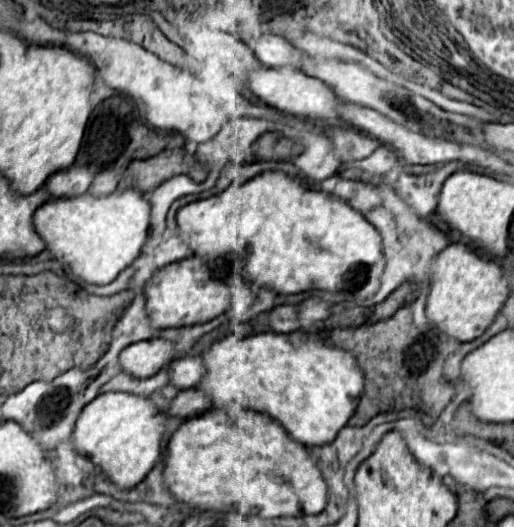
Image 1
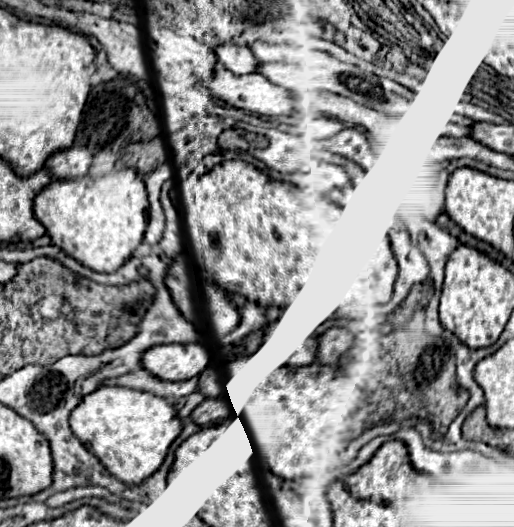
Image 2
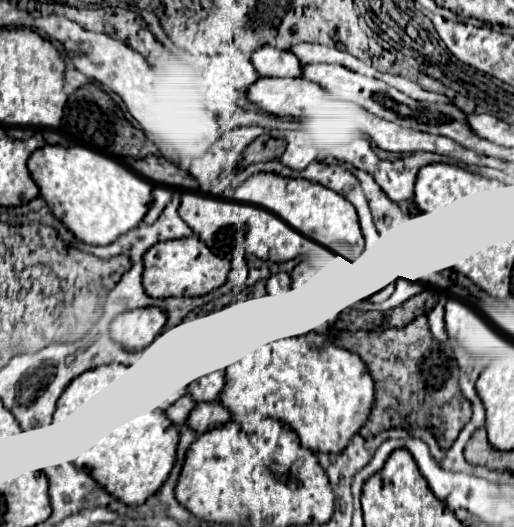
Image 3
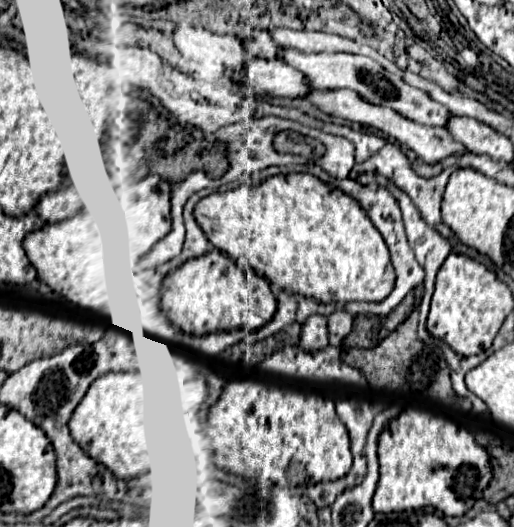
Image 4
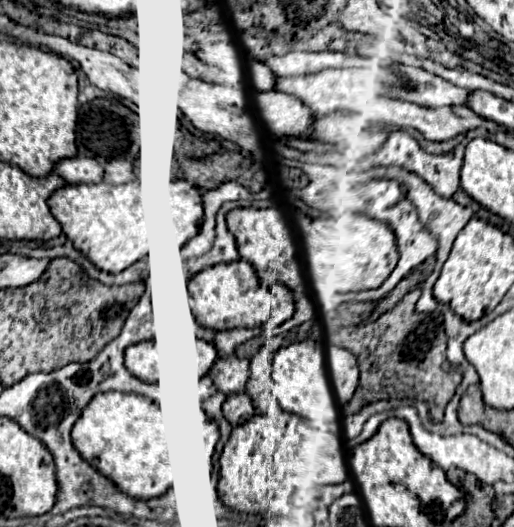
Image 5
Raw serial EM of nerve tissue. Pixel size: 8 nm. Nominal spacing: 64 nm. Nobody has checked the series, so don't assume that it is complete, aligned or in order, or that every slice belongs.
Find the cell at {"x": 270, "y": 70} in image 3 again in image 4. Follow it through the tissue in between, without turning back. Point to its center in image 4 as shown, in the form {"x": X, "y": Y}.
{"x": 260, "y": 42}

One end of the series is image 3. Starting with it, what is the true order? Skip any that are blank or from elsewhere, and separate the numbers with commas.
3, 1, 2, 5, 4

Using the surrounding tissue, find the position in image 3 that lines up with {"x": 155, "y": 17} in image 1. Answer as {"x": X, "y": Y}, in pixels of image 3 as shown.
{"x": 145, "y": 16}

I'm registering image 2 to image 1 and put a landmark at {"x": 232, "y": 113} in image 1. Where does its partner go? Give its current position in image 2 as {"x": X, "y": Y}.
{"x": 198, "y": 112}

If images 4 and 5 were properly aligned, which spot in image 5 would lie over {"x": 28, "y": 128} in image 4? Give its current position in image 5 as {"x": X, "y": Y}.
{"x": 33, "y": 101}

